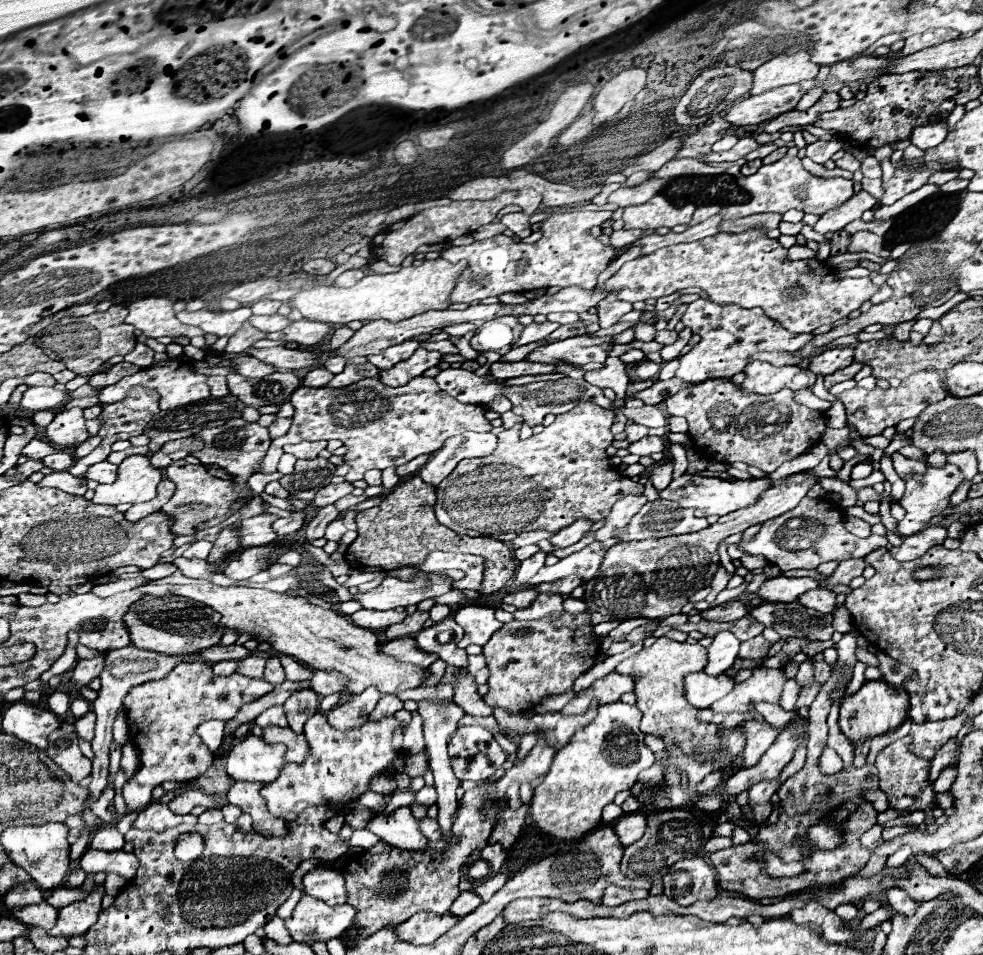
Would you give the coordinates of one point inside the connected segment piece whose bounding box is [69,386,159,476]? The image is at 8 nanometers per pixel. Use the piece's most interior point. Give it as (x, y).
(122, 420)

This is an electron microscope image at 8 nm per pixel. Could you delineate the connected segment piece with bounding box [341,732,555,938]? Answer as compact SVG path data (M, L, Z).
M539 732L537 746L527 754L525 762L521 766L513 766L507 770L507 774L497 780L491 786L477 788L479 792L465 792L461 808L459 808L459 818L457 822L451 824L451 830L445 834L441 826L437 824L435 818L421 818L419 820L419 830L427 838L429 846L425 852L411 852L411 850L401 850L393 848L387 842L377 842L369 850L351 854L343 868L341 874L345 878L345 888L347 888L347 904L355 906L357 916L351 924L351 928L359 930L359 938L365 934L373 934L385 926L399 926L407 918L411 918L417 912L433 912L433 914L447 914L449 906L453 900L459 896L459 876L461 876L461 864L467 862L473 850L481 850L487 846L487 838L491 834L493 822L481 820L481 808L485 798L503 798L507 786L513 780L519 782L531 782L537 776L543 776L551 760L555 756L555 748L547 744L543 732Z

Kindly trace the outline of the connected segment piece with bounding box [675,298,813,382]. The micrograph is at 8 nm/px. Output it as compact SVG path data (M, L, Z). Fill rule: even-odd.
M699 298L689 304L683 320L685 327L701 336L699 350L697 344L679 358L681 366L677 370L677 378L687 382L703 382L707 378L731 378L733 374L741 372L749 362L749 356L755 352L773 352L773 350L789 350L795 352L805 346L813 334L793 334L783 328L777 320L765 316L761 308L739 308L737 304L719 306L707 298Z

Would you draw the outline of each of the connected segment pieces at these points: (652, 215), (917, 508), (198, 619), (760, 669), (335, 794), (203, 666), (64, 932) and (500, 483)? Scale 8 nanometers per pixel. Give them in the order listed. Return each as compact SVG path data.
M657 194L645 204L627 206L623 214L625 228L639 228L645 232L653 232L661 226L673 228L677 224L689 224L695 212L695 204L675 206L665 194Z
M927 464L927 470L925 474L913 474L909 480L907 480L907 488L905 488L905 494L901 498L901 506L905 508L905 520L899 522L899 532L901 536L911 536L911 534L917 534L919 530L927 528L929 520L937 514L941 514L947 504L949 504L949 496L951 492L959 486L959 482L963 480L963 474L957 466L953 464L945 464L943 468L935 468L931 464Z
M171 594L161 598L143 596L143 600L137 600L129 608L129 614L125 616L125 624L131 632L131 642L135 646L167 656L195 654L199 650L217 646L225 632L225 626L221 624L221 614L215 612L211 606Z
M755 666L751 678L735 684L731 694L717 700L711 706L711 710L713 712L747 712L749 704L757 704L757 702L777 704L783 684L785 684L783 672L765 668L765 666Z
M323 714L311 716L305 724L305 736L311 746L311 756L303 764L285 764L281 776L261 788L261 796L267 802L267 810L273 816L295 812L299 814L307 806L329 804L329 806L347 806L355 802L365 790L369 790L369 782L375 774L387 770L389 762L397 756L391 748L391 736L397 728L395 718L387 718L381 722L367 722L365 726L339 732L335 730Z
M205 660L197 662L181 662L175 666L165 678L151 680L147 684L131 688L127 696L123 698L127 718L129 718L129 740L139 750L139 770L133 774L131 780L123 786L123 798L127 804L127 810L143 810L147 804L151 804L151 790L165 780L181 780L191 782L199 774L203 774L213 764L213 752L201 742L199 736L195 736L195 730L205 720L231 720L239 708L247 702L253 702L261 696L265 696L269 690L273 690L273 684L265 680L247 678L243 674L231 674L231 676L215 676L211 670L211 664Z
M95 886L87 898L61 908L55 928L49 930L51 936L65 936L65 938L83 936L97 922L103 896L105 896L105 888Z
M581 402L527 440L519 438L519 424L503 430L493 454L487 458L465 458L457 464L453 474L471 474L471 488L461 488L457 496L437 496L437 520L459 534L491 536L501 542L511 542L525 530L557 532L579 518L603 520L619 498L641 496L645 490L643 484L621 478L609 464L605 448L613 440L613 420L615 414L611 410L593 402Z

